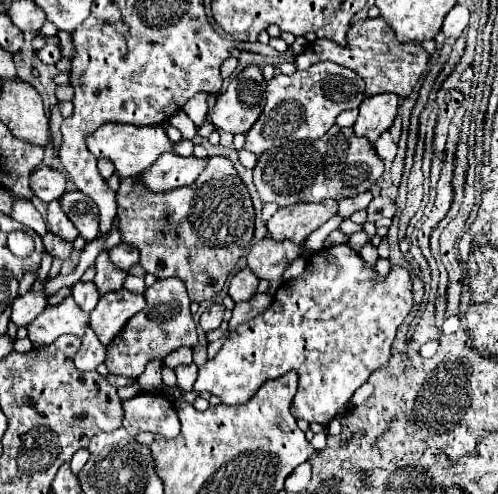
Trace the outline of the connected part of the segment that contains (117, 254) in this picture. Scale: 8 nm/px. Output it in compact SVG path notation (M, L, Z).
M117 244L115 248L109 250L109 258L111 258L111 262L113 262L117 268L121 268L121 270L127 272L133 264L137 264L139 252L137 252L137 248L133 248L133 246L129 246L129 244Z

